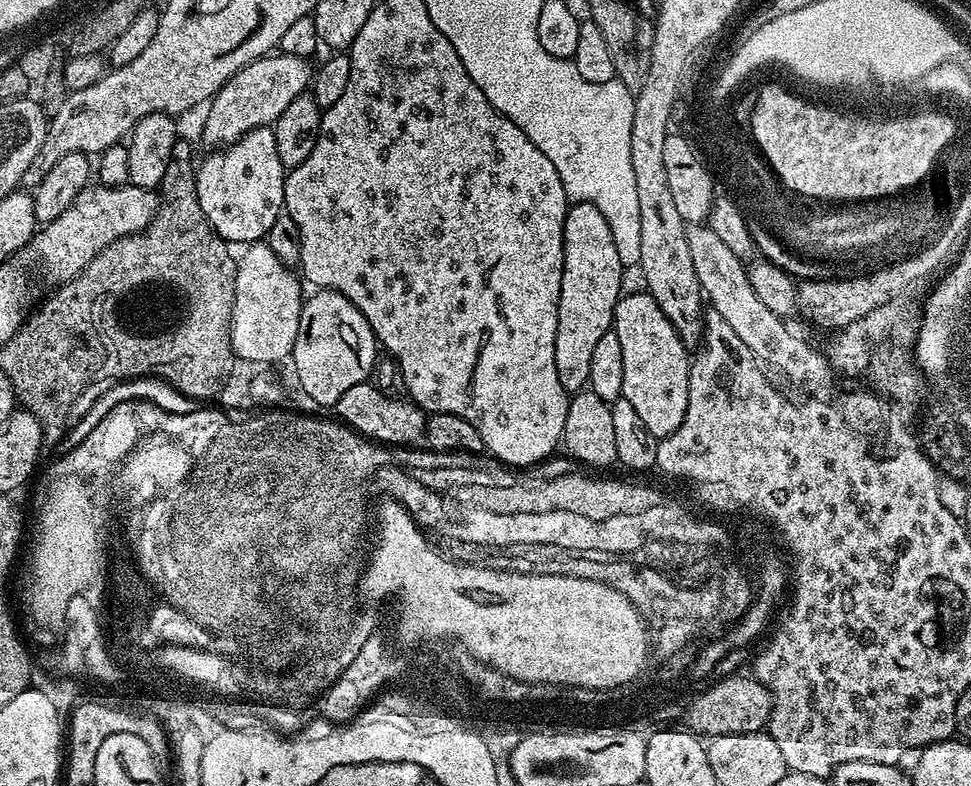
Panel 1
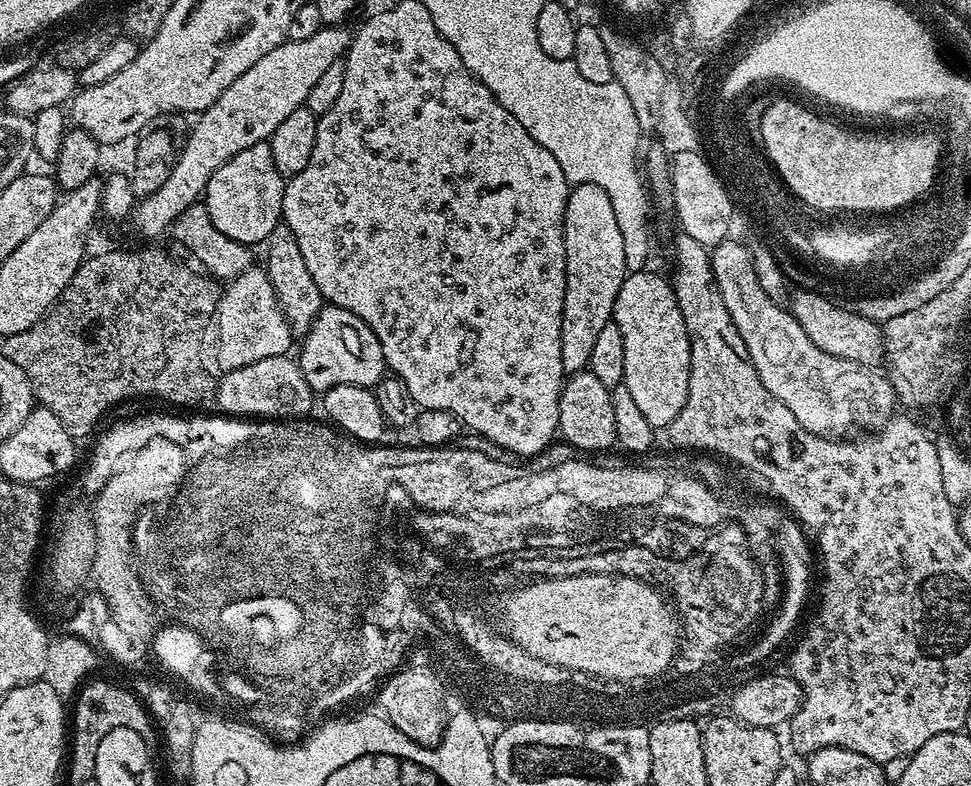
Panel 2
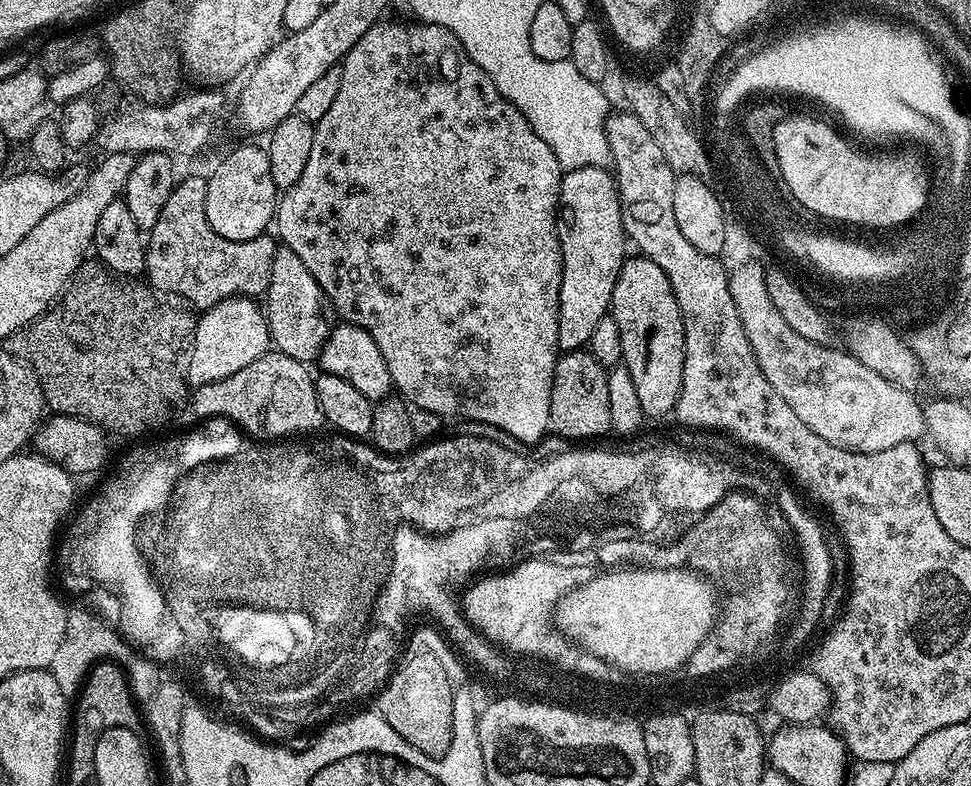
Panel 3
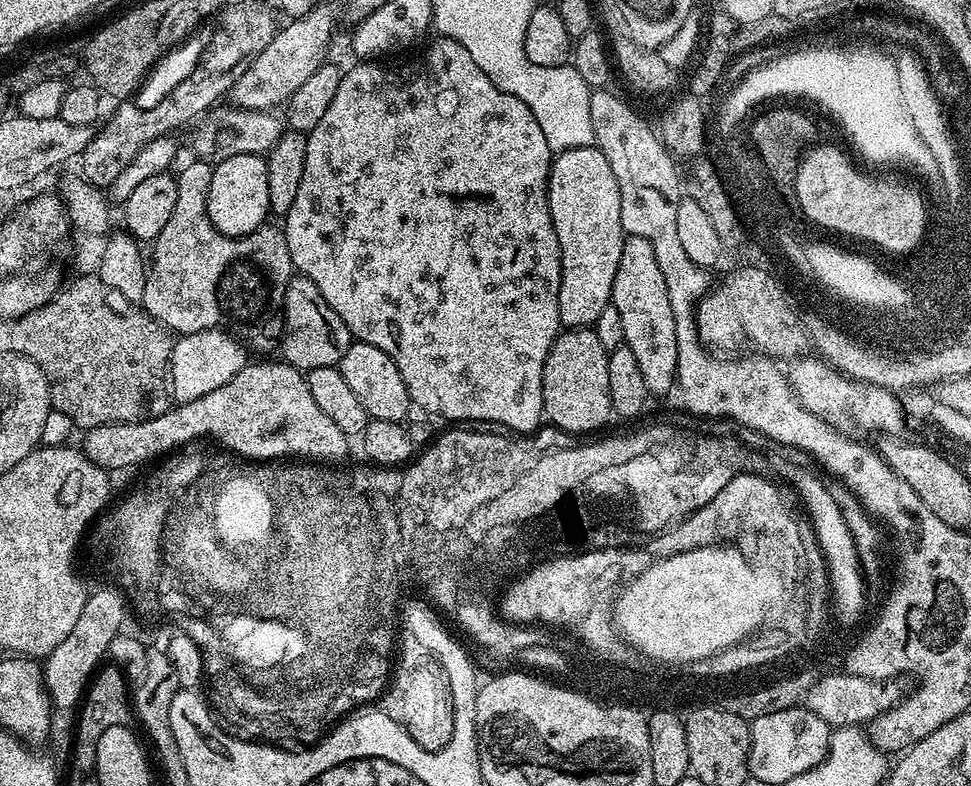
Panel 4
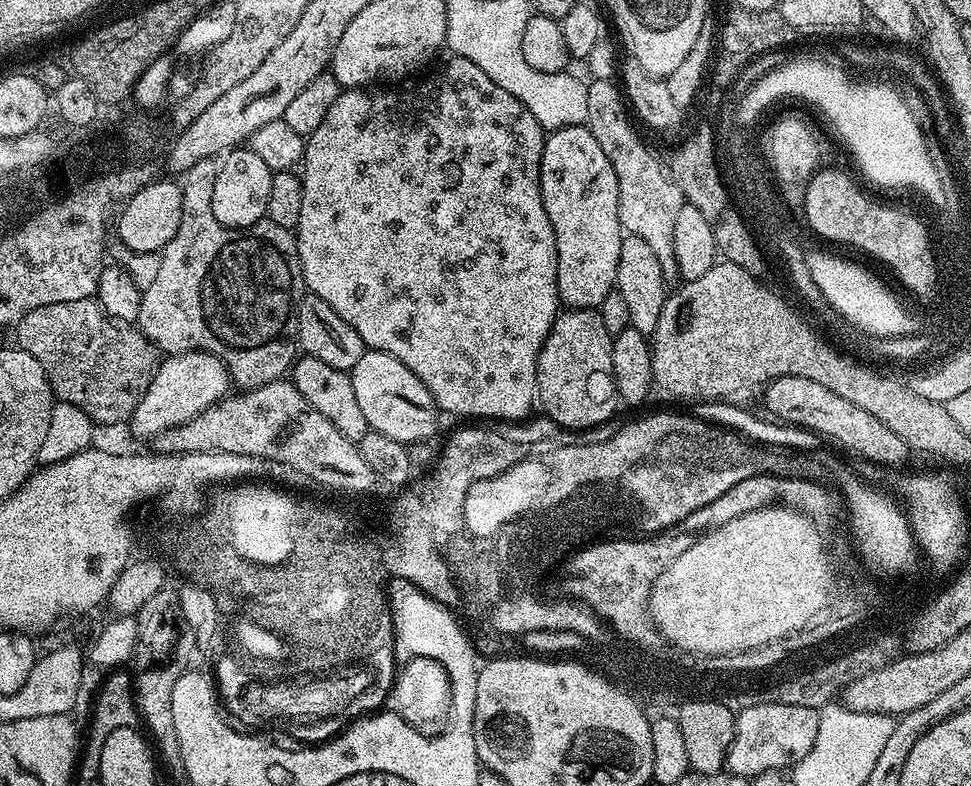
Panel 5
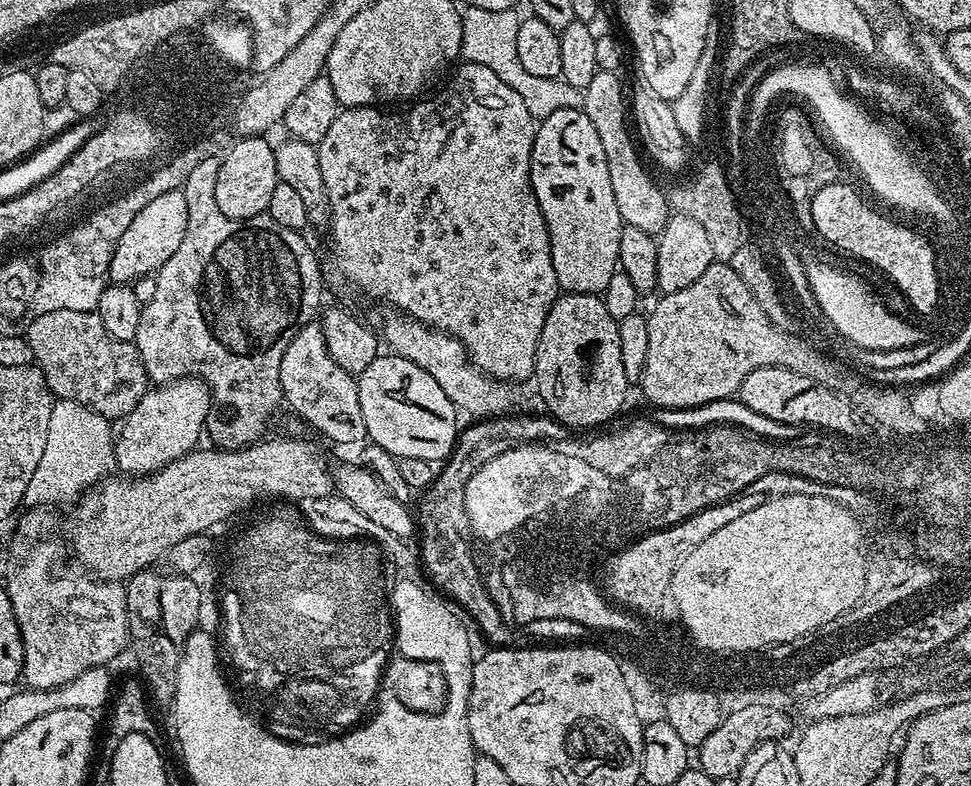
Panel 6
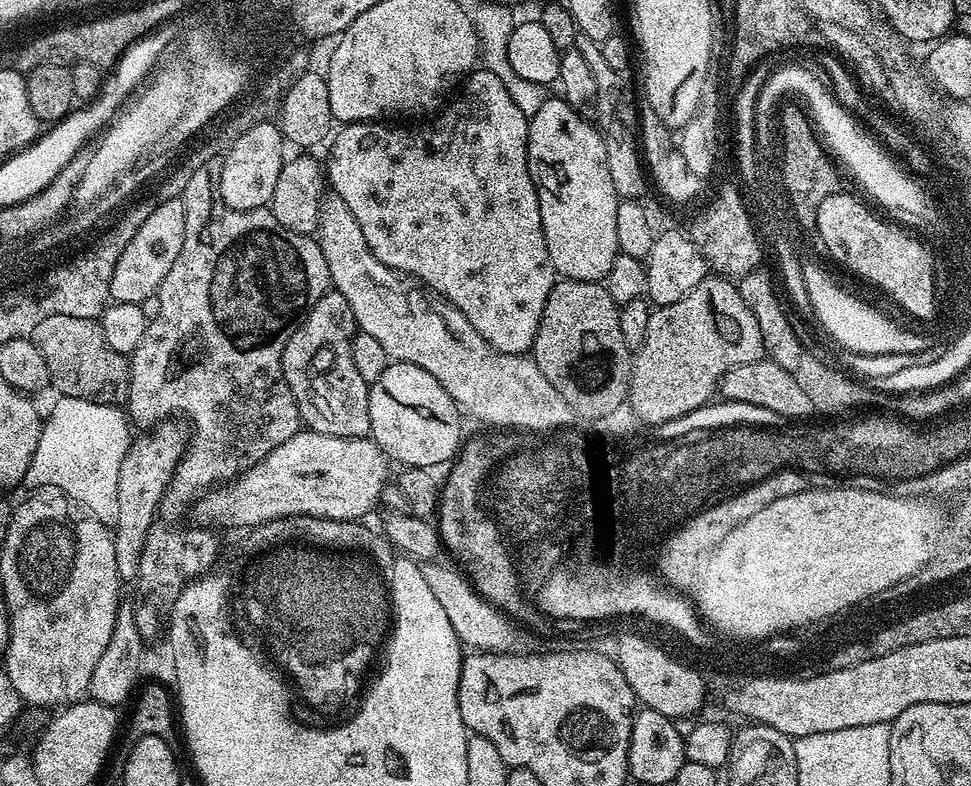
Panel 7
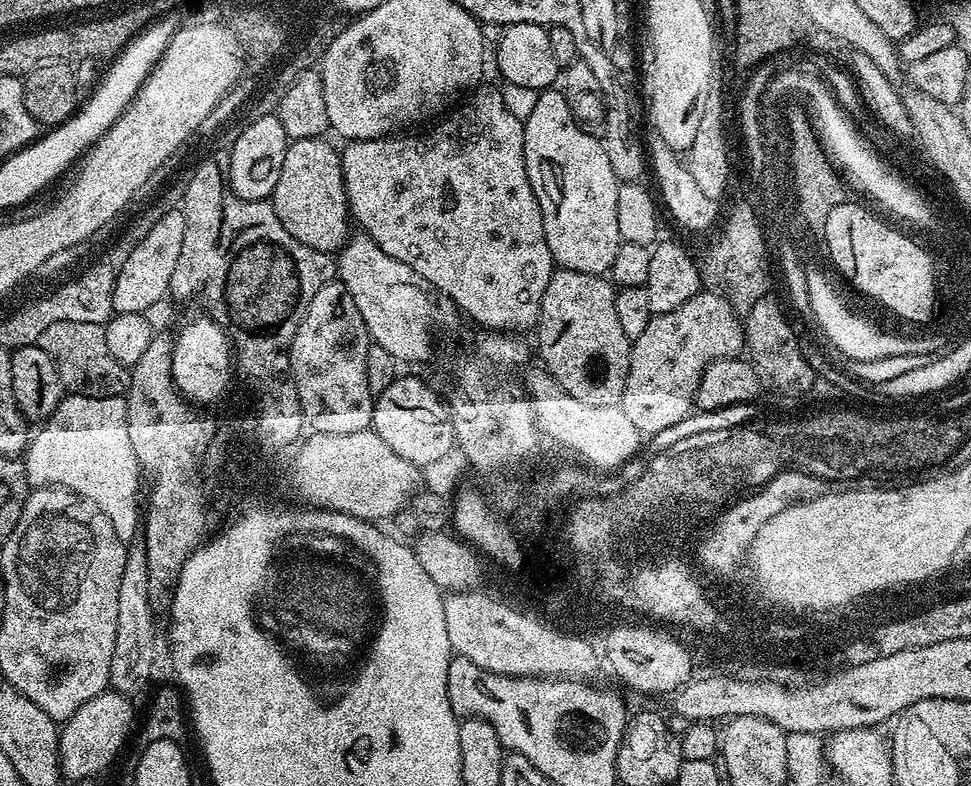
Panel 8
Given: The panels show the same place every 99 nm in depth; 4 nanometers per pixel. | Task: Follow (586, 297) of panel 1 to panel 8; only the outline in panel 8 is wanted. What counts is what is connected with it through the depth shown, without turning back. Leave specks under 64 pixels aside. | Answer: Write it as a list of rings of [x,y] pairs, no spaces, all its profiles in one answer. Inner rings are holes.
[[[558,90],[541,91],[536,97],[530,118],[523,122],[524,165],[542,210],[546,246],[550,246],[553,261],[561,268],[578,270],[582,274],[604,276],[611,273],[614,257],[618,255],[622,243],[618,234],[618,190],[621,181],[616,179],[614,166],[610,166],[610,158],[603,143],[588,133],[591,131],[581,127],[570,106],[566,106],[566,98]]]

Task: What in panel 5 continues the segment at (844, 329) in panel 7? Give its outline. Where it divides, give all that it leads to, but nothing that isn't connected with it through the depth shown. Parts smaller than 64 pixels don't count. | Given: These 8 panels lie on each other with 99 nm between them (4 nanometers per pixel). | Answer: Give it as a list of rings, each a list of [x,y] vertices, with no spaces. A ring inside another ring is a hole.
[[[827,254],[824,258],[815,259],[809,274],[827,305],[846,317],[850,322],[848,324],[861,333],[881,339],[911,334],[908,329],[910,320],[900,310],[902,300],[895,297],[876,275],[864,267],[834,254]]]

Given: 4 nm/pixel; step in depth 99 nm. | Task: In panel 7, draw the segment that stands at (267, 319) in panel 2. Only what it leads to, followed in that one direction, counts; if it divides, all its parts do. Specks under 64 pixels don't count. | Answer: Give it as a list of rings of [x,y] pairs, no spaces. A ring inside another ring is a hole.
[[[161,422],[147,434],[133,439],[124,455],[122,470],[118,478],[118,522],[114,528],[112,541],[114,554],[118,558],[118,574],[121,581],[135,581],[139,570],[139,559],[148,541],[148,532],[157,523],[160,499],[176,473],[176,468],[184,459],[186,432],[176,422]]]

